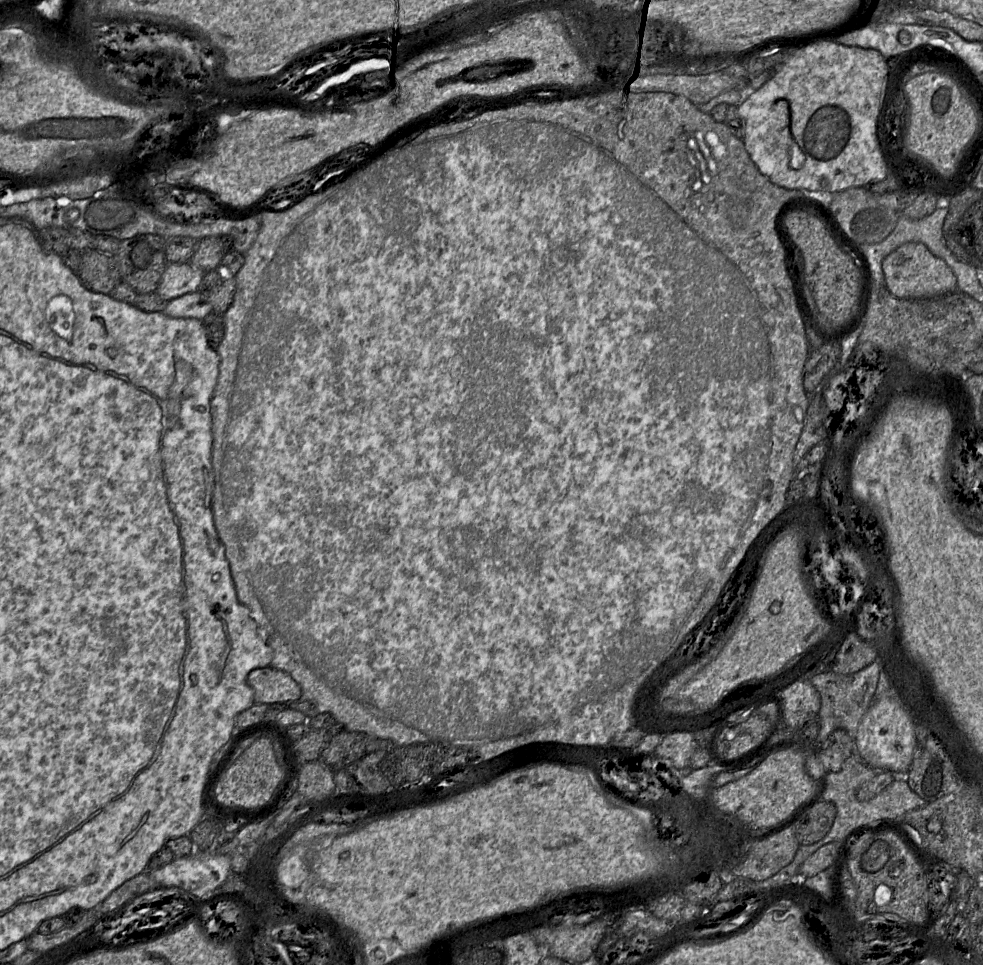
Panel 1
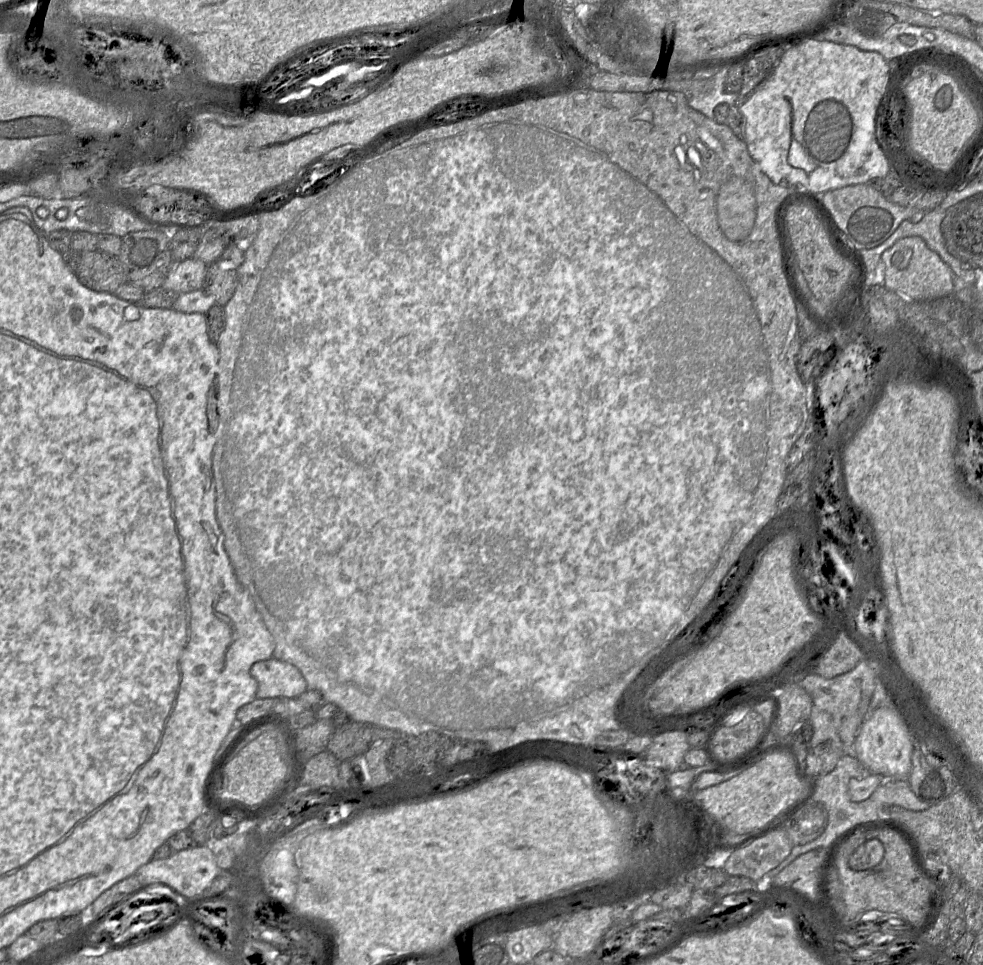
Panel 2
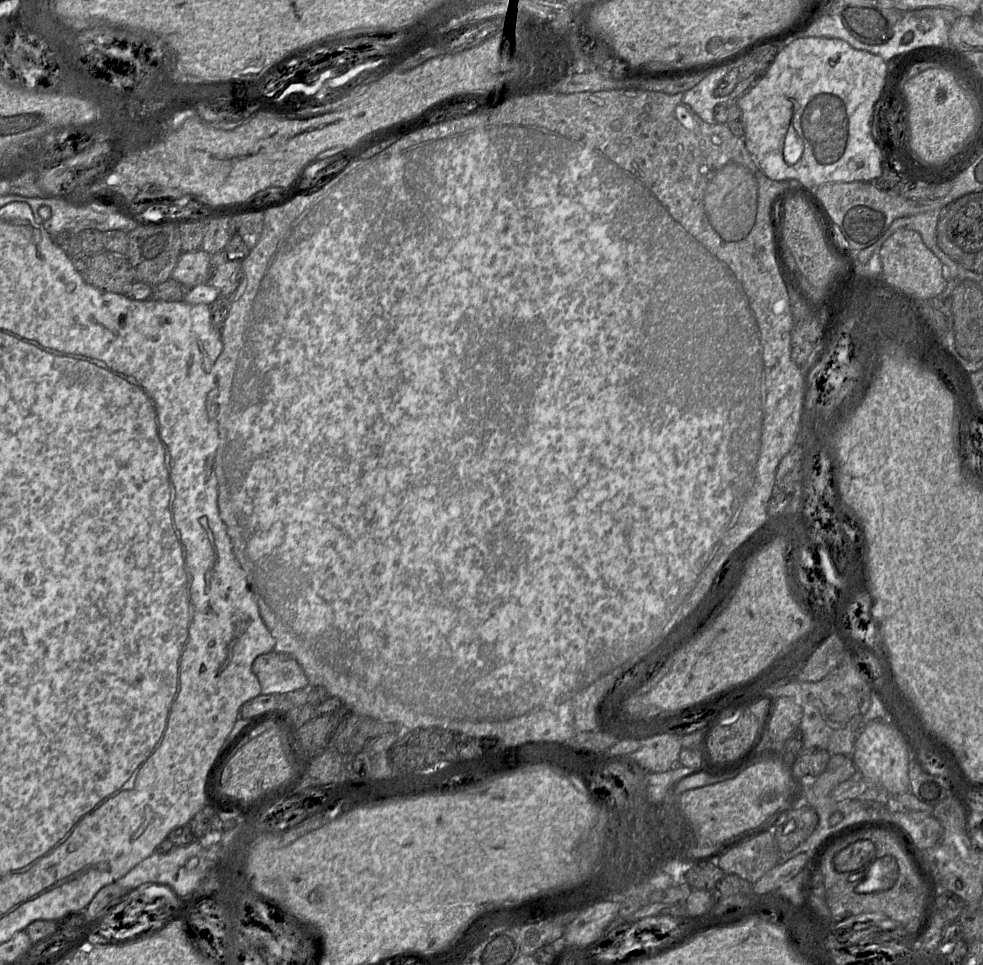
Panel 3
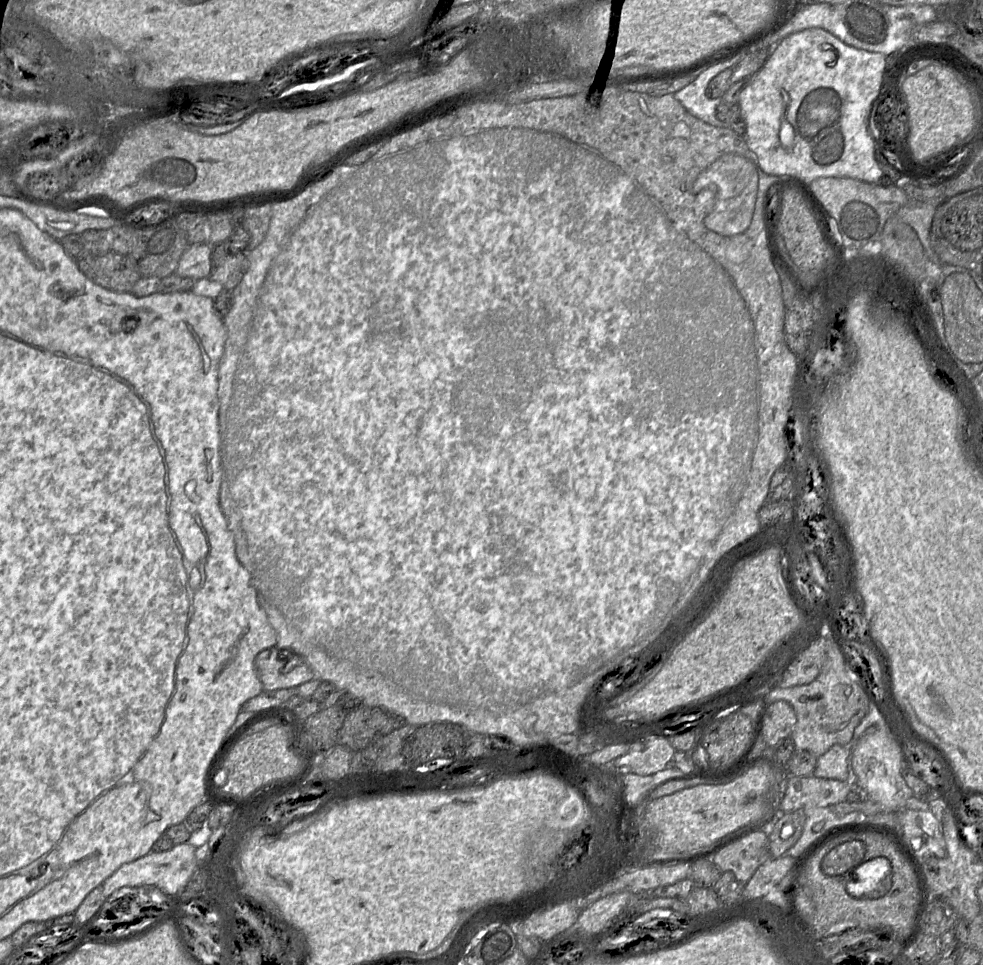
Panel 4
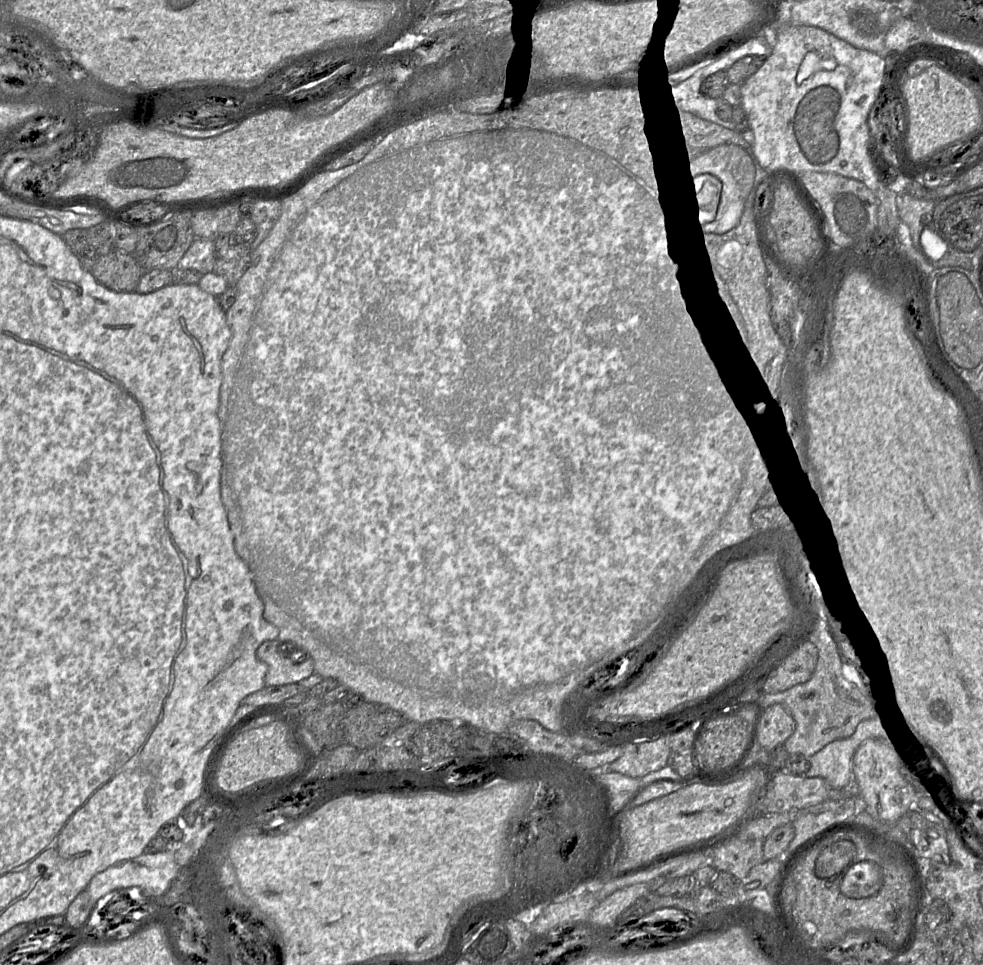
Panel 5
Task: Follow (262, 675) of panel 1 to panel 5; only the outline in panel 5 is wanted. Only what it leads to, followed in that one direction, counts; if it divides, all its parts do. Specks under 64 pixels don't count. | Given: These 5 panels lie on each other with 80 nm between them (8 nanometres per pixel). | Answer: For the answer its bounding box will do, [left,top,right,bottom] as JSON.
[257,641,314,686]

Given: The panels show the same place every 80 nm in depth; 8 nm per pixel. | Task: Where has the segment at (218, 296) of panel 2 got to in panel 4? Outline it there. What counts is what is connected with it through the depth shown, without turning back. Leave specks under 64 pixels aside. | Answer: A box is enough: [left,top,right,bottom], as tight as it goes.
[208,240,248,290]

